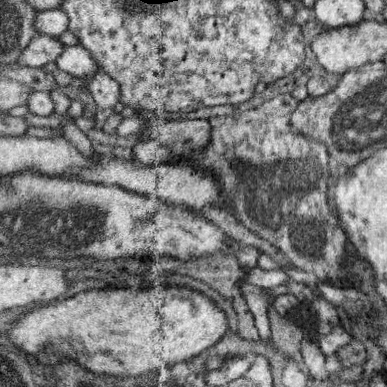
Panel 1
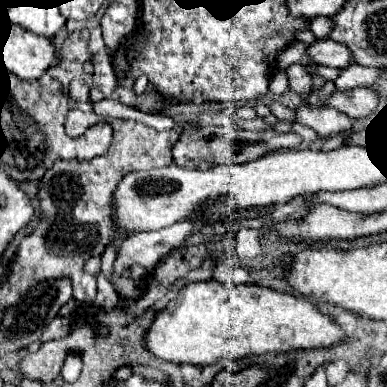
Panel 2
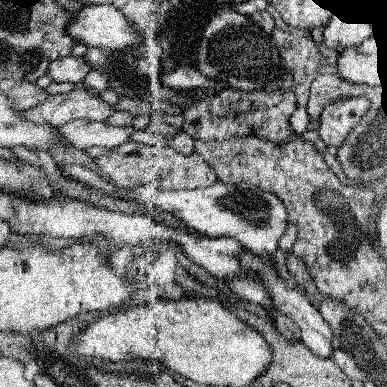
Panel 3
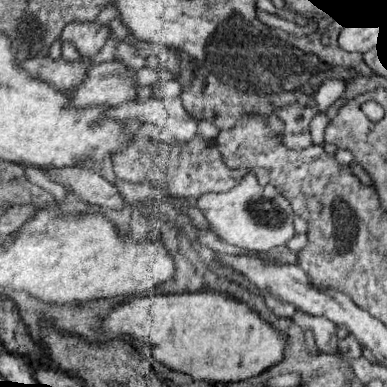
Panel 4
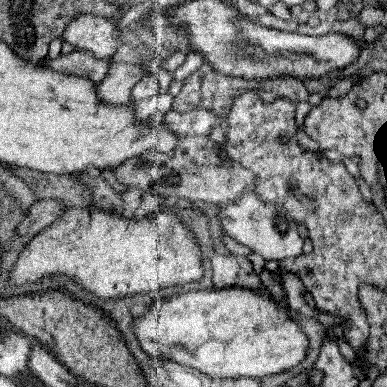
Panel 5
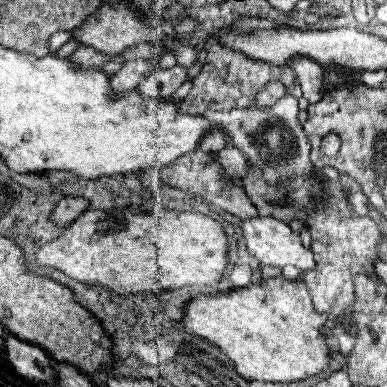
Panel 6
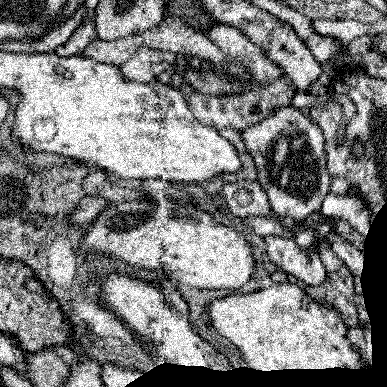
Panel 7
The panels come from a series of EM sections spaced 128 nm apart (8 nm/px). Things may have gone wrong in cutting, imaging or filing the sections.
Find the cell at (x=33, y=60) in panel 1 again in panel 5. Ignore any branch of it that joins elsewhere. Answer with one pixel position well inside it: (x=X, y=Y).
(x=99, y=35)

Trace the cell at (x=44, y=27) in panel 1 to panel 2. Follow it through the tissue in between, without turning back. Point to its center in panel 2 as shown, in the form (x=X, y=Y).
(x=319, y=27)

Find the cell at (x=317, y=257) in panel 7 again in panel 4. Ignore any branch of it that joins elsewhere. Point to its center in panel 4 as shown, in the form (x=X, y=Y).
(x=248, y=214)

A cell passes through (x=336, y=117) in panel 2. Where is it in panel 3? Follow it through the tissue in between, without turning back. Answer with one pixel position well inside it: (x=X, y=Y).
(x=83, y=134)

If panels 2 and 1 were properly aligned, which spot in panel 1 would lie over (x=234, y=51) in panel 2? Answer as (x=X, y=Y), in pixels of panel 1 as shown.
(x=155, y=56)

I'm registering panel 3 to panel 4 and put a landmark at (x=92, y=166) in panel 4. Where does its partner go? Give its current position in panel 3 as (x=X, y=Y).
(x=86, y=177)

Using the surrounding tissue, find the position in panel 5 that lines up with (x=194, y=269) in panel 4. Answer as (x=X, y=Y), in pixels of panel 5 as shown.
(x=201, y=267)

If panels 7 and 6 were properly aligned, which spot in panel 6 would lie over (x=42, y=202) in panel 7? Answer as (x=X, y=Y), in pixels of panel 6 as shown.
(x=40, y=202)

